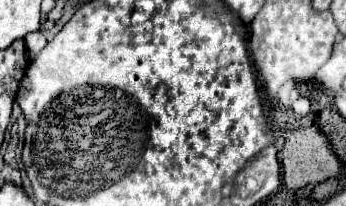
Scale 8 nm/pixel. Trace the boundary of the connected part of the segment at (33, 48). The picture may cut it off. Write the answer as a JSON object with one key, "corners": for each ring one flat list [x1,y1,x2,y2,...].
{"corners":[[35,31,35,33,29,33,27,37,25,37,25,45,27,45,27,55,29,55,29,59,33,59,43,47,45,47,45,37,39,33,39,31]]}

